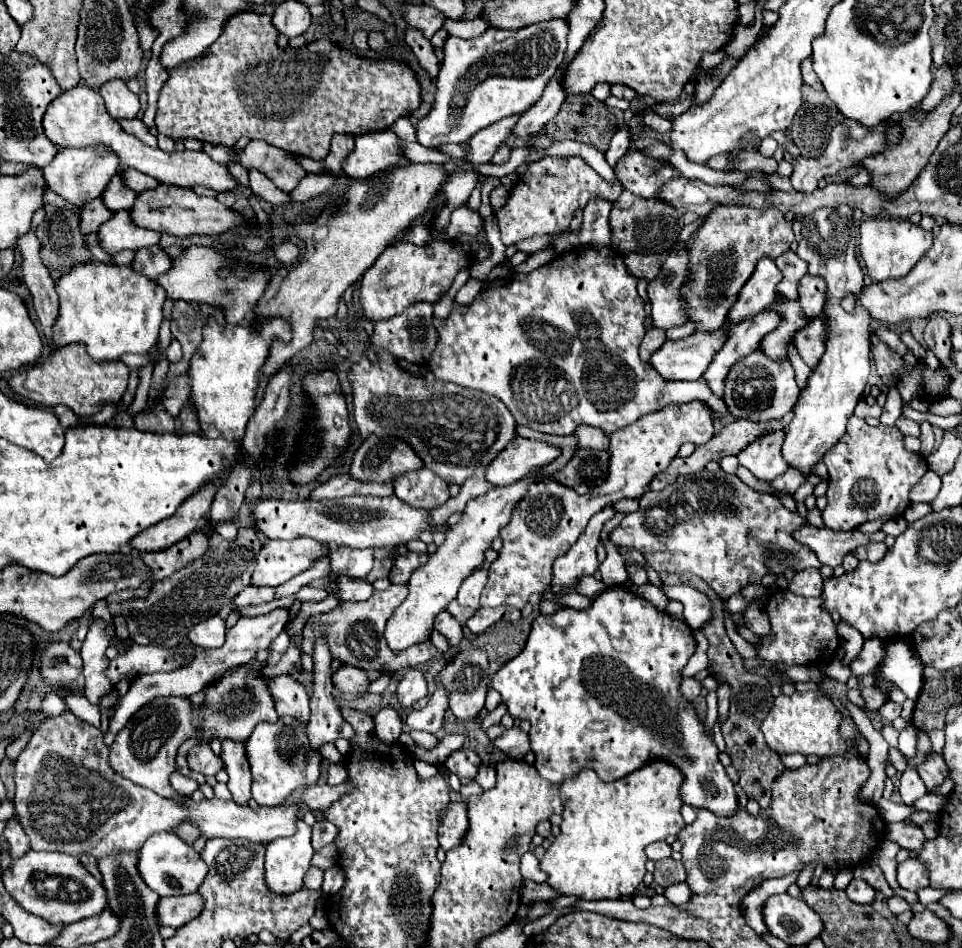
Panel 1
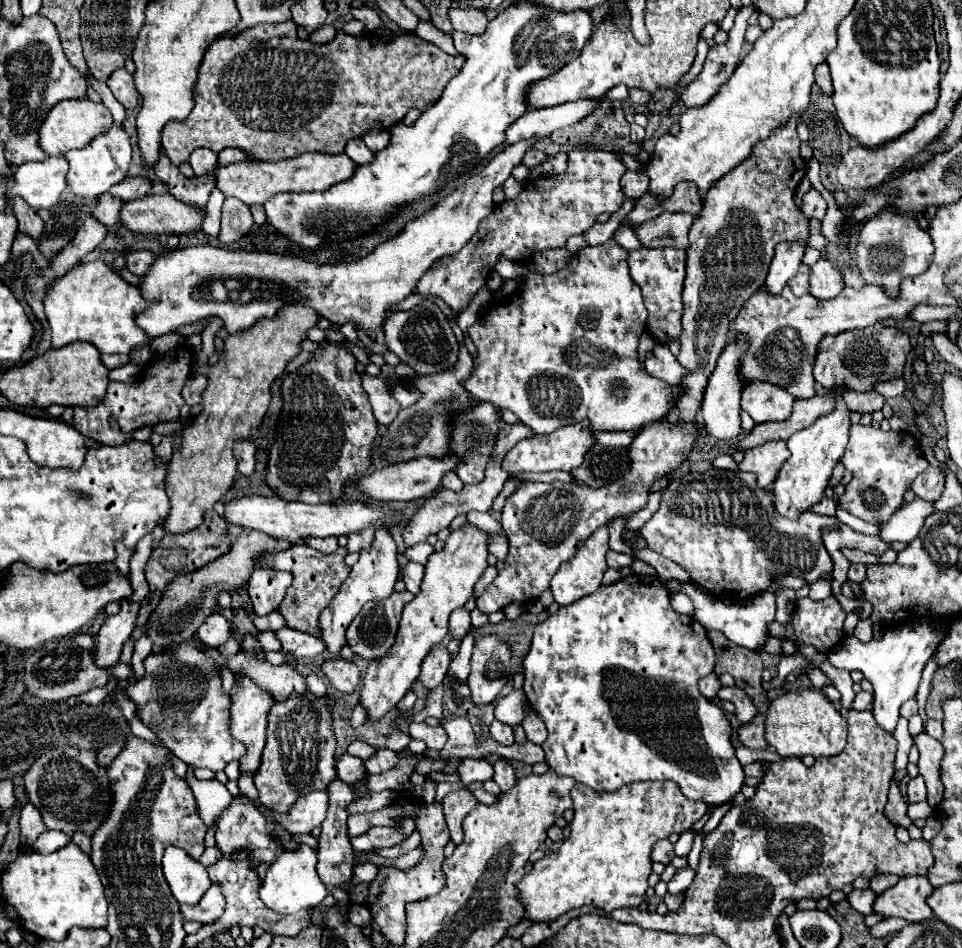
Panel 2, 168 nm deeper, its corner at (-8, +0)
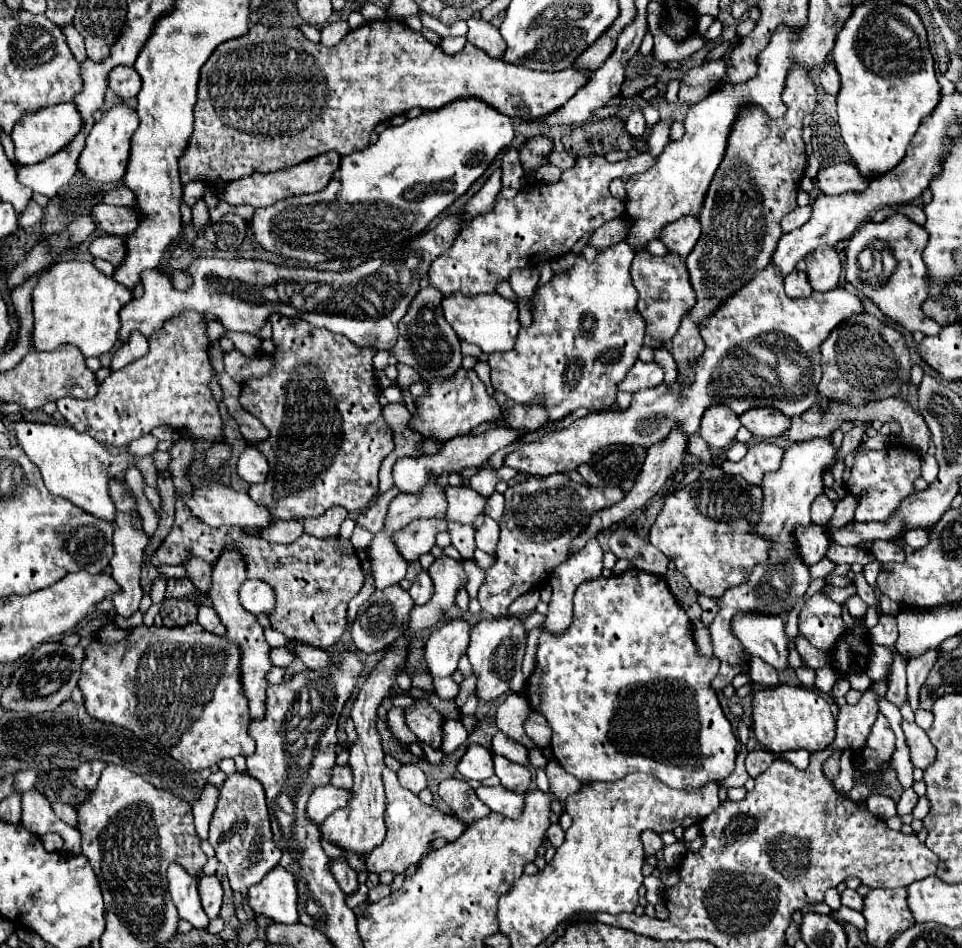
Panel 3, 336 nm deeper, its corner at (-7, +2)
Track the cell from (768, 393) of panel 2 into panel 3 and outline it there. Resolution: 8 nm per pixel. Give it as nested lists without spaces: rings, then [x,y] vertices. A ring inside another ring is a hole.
[[[749,409],[747,413],[741,415],[741,425],[747,427],[755,437],[773,439],[783,437],[791,421],[777,409]]]

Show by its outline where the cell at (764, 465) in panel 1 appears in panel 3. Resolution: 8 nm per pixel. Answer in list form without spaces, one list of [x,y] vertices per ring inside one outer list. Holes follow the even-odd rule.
[[[753,443],[749,445],[747,455],[739,463],[723,461],[721,469],[729,475],[741,475],[751,485],[761,485],[763,475],[777,471],[783,459],[783,449],[775,443]]]

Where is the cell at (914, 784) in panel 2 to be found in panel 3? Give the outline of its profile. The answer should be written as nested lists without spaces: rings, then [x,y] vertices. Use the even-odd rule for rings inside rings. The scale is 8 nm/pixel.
[[[905,789],[903,791],[903,795],[901,795],[901,799],[897,801],[897,815],[907,815],[907,813],[911,813],[913,811],[913,807],[917,805],[917,801],[919,801],[919,797],[917,797],[917,793],[913,791],[913,789]]]

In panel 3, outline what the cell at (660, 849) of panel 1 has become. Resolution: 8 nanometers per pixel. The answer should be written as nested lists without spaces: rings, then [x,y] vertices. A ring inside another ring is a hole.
[[[643,831],[643,833],[641,833],[641,841],[643,841],[643,849],[645,849],[645,855],[647,855],[647,857],[651,857],[651,855],[655,855],[659,849],[663,849],[661,837],[659,837],[657,833],[653,833],[653,831]]]

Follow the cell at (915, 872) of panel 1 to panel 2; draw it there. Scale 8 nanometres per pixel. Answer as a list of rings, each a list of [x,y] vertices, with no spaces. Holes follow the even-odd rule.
[[[908,875],[902,877],[892,889],[878,895],[874,911],[882,917],[904,917],[908,921],[922,921],[932,917],[932,909],[926,899],[932,895],[934,887],[928,877]]]

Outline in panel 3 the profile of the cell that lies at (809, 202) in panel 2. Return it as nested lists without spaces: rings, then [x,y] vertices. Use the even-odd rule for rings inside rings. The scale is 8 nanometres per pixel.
[[[809,205],[807,207],[797,207],[795,211],[787,213],[787,217],[783,217],[783,221],[781,221],[783,233],[789,233],[793,229],[803,227],[809,221],[809,217],[811,217],[811,207]]]

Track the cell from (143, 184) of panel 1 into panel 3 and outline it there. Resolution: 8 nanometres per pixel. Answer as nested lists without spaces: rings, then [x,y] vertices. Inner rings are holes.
[[[124,185],[113,189],[113,191],[107,191],[105,197],[103,197],[103,203],[108,205],[121,205],[121,207],[131,207],[133,203],[136,203],[135,194]]]

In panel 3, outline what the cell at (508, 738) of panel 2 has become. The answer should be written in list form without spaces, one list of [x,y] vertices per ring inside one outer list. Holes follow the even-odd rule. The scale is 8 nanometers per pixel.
[[[501,731],[493,737],[493,751],[495,751],[497,755],[507,757],[507,759],[513,761],[513,763],[519,763],[519,765],[527,765],[527,763],[529,763],[529,751],[527,751],[521,743],[509,739],[509,737],[507,737],[505,733],[501,733]]]

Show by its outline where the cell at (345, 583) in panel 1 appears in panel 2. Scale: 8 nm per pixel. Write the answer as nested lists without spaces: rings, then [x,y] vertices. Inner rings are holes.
[[[376,531],[376,537],[372,541],[372,547],[368,551],[360,553],[358,563],[352,567],[348,579],[342,583],[338,595],[332,599],[332,603],[320,613],[320,637],[326,643],[326,651],[336,657],[340,655],[340,649],[344,647],[344,631],[354,621],[354,617],[360,613],[360,609],[372,601],[372,599],[384,599],[392,593],[394,583],[398,579],[398,561],[396,561],[396,543],[390,535],[390,531]]]

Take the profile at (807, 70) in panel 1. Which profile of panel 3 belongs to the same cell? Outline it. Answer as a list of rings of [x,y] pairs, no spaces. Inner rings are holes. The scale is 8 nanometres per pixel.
[[[825,65],[825,67],[821,69],[819,79],[821,79],[821,85],[823,85],[823,89],[825,89],[827,93],[831,93],[831,95],[837,95],[837,93],[839,93],[841,81],[839,81],[839,73],[837,73],[837,69],[835,69],[833,65]]]

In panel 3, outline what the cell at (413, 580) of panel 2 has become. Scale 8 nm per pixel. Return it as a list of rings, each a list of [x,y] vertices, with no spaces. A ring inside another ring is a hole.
[[[425,571],[419,573],[413,587],[409,589],[409,593],[411,593],[415,605],[425,605],[433,595],[433,581],[431,581],[429,573],[425,573]]]

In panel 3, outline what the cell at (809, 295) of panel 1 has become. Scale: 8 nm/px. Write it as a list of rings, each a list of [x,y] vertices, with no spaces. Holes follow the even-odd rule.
[[[819,247],[805,257],[807,279],[815,291],[831,291],[839,285],[841,259],[835,247]]]

